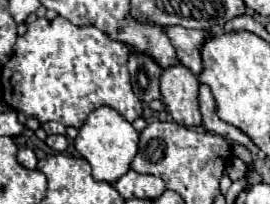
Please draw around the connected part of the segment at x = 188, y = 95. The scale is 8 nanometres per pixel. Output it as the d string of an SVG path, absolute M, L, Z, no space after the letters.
M175 64L163 70L161 102L177 124L183 124L183 126L201 124L201 114L197 106L197 90L199 90L199 82L191 70L185 70L185 66Z

